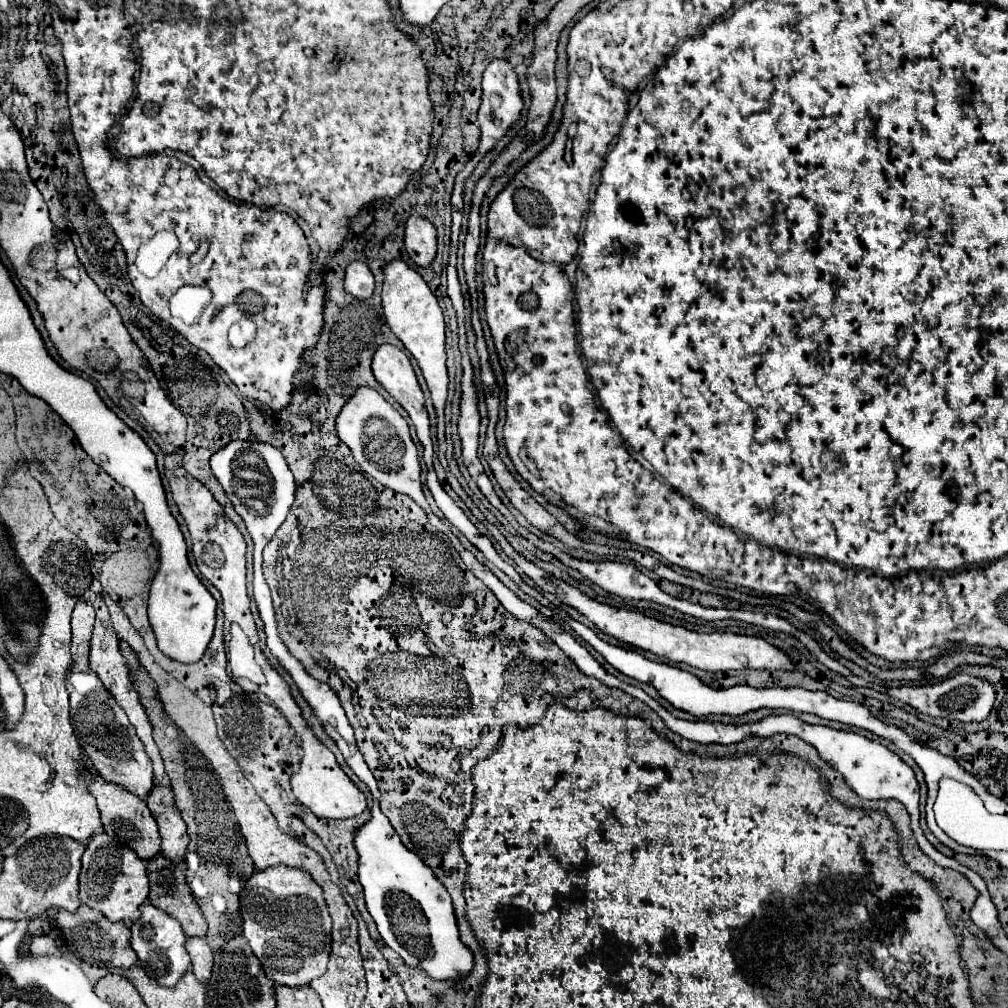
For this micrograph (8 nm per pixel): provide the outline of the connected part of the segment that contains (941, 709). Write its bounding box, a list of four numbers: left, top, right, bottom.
[888,673,996,721]

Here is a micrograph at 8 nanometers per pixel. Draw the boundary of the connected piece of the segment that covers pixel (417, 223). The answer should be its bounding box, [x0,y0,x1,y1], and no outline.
[404,215,436,267]

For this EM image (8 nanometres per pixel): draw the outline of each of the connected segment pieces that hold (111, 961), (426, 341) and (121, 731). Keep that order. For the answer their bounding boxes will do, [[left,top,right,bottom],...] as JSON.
[[56,905,138,969],[382,259,448,469],[66,667,154,797]]

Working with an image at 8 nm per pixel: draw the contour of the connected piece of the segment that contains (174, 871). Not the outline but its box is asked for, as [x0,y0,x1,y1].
[146,853,206,937]

